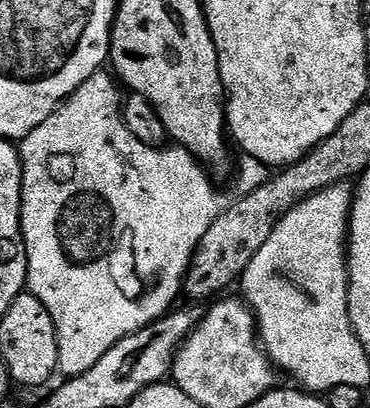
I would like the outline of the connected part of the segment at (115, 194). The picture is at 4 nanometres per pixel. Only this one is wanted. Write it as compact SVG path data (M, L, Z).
M101 70L95 72L91 78L82 86L78 86L78 90L73 96L68 97L63 104L57 108L56 113L50 118L46 118L46 122L42 122L42 126L38 126L29 134L26 139L19 145L20 161L24 164L24 185L22 186L22 210L20 211L20 221L22 222L22 234L24 235L24 245L28 251L28 283L27 291L38 298L38 302L42 302L42 306L46 306L46 310L50 314L50 318L54 318L54 326L58 334L58 362L60 363L59 371L65 372L65 377L81 376L86 374L86 370L90 370L98 362L98 358L102 358L102 354L106 354L106 350L110 350L118 342L122 342L122 338L126 338L130 334L134 334L138 330L149 327L160 317L168 315L172 304L176 299L181 299L182 289L184 286L184 276L188 273L188 268L192 264L192 255L196 252L196 247L202 242L202 238L206 234L206 230L210 230L210 226L220 217L222 211L222 203L220 204L220 196L216 193L216 188L212 185L212 180L207 176L205 165L201 164L195 156L191 156L184 148L179 146L165 146L163 148L151 148L143 144L138 138L134 138L134 134L130 134L130 130L126 130L124 125L124 113L122 111L122 88L119 83L111 75L107 76L107 71Z

